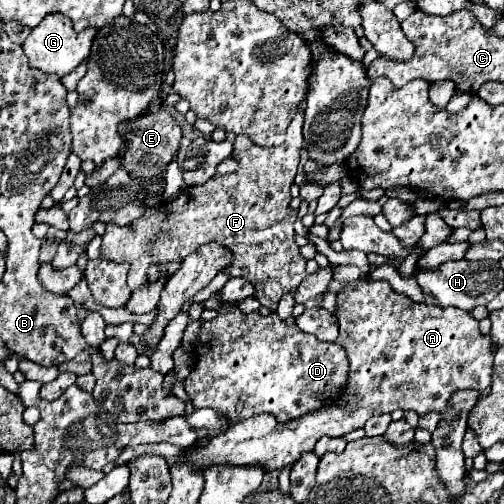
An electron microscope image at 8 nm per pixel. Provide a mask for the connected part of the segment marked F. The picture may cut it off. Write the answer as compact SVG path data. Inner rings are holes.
M304 102L298 106L298 112L290 122L284 150L250 150L248 138L240 134L236 136L232 150L232 158L238 162L236 172L212 178L202 186L182 190L176 200L148 208L130 226L106 222L100 258L126 262L130 266L128 288L136 290L150 284L150 266L160 268L158 282L166 284L166 264L182 262L202 244L218 242L232 252L232 264L222 272L252 282L256 288L256 300L274 312L282 294L296 290L306 276L306 258L294 242L292 224L296 222L296 212L290 208L290 188L298 170L300 150L304 146L303 117Z

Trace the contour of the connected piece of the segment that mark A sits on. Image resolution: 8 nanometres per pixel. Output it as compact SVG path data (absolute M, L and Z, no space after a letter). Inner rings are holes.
M356 280L352 282L346 290L338 292L338 312L336 312L336 318L338 318L338 324L340 324L340 334L338 334L338 344L346 350L348 354L348 360L350 360L350 378L348 378L348 390L344 392L344 398L340 398L340 402L336 406L328 406L328 410L320 410L320 414L306 414L304 418L296 418L292 422L286 422L286 424L278 424L276 418L272 418L272 414L258 414L258 416L252 416L244 422L238 422L238 424L232 424L228 430L220 432L218 436L210 438L206 446L192 446L186 450L186 454L182 458L178 458L176 462L190 462L192 470L198 470L198 472L204 472L206 468L212 468L212 466L260 466L264 470L276 470L276 468L284 468L284 466L292 466L302 454L306 452L312 452L314 450L314 444L322 438L322 436L344 436L356 428L362 428L366 424L368 418L372 418L374 414L384 414L384 412L394 412L398 408L402 410L414 410L418 416L426 416L426 414L442 414L450 408L450 398L454 392L458 390L476 390L480 394L484 394L488 388L490 388L490 376L492 376L492 360L494 360L494 342L488 336L484 336L480 330L478 330L478 320L470 316L470 312L464 312L464 310L456 310L456 308L440 308L440 306L434 306L434 304L426 304L426 302L414 302L410 300L406 294L396 294L388 282L384 280Z

